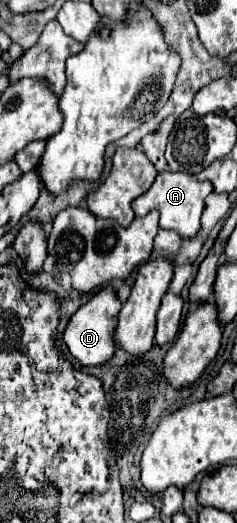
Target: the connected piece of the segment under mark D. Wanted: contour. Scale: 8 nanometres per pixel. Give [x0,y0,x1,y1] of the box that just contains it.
[65,286,121,366]

